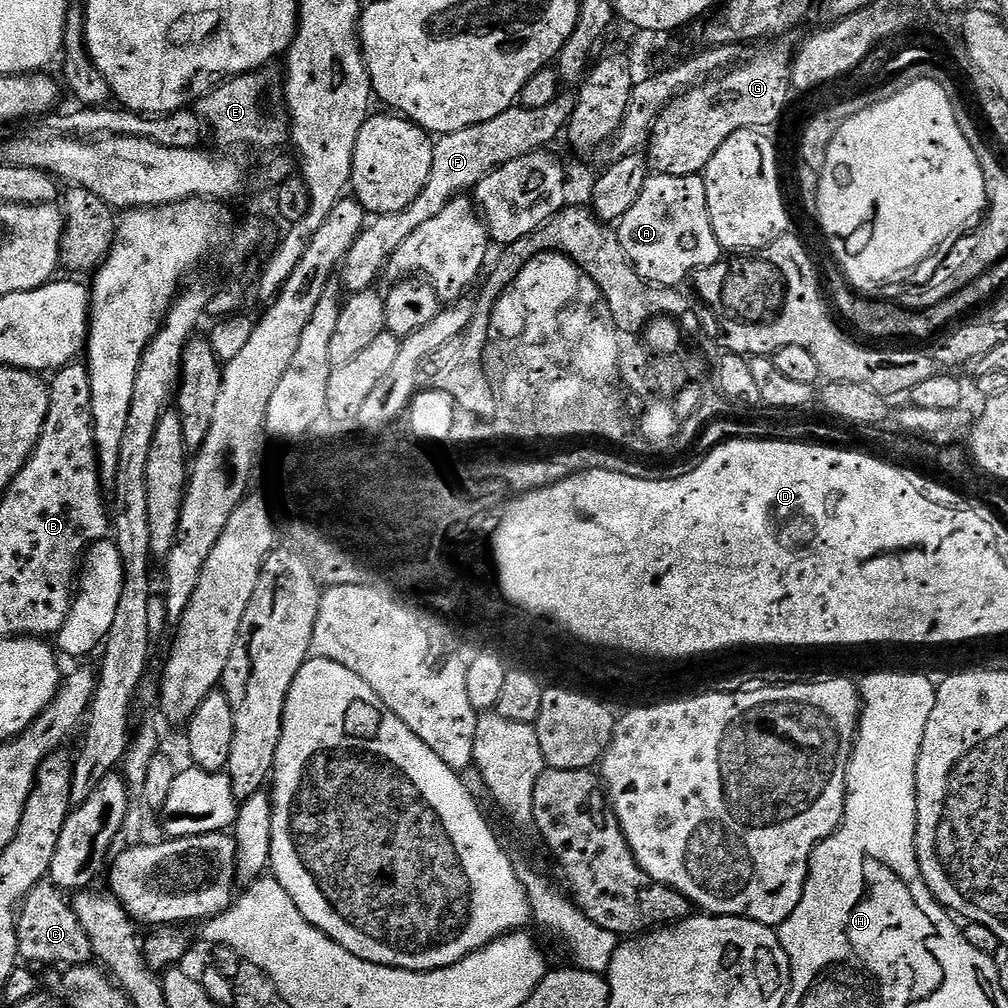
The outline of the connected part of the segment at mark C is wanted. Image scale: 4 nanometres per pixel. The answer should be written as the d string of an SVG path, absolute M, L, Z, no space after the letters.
M51 882L39 884L34 886L34 890L30 890L18 909L16 929L20 955L25 961L33 960L28 961L33 965L84 966L93 959L90 938L86 938L86 930L82 930L69 897Z

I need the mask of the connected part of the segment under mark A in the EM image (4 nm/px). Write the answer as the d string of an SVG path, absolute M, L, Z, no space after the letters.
M700 174L649 175L642 186L642 194L638 194L638 202L634 202L634 206L630 206L630 210L626 210L626 214L618 222L618 235L622 242L622 250L626 250L628 261L632 263L637 274L649 284L658 284L662 288L683 285L682 282L687 276L689 279L698 269L710 266L722 258L722 249L710 222L704 177Z

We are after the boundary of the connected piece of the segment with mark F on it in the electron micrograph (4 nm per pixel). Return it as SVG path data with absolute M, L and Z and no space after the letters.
M559 96L546 107L513 106L489 122L439 137L433 143L434 159L430 177L418 198L405 211L375 217L360 231L354 246L350 246L345 254L344 263L338 269L338 280L340 278L344 283L345 293L365 292L367 288L373 287L377 283L376 278L385 271L388 259L402 242L427 219L438 214L452 197L473 189L484 176L506 162L549 147L548 144L565 131L574 104L573 97Z

